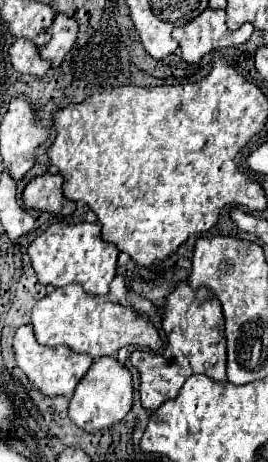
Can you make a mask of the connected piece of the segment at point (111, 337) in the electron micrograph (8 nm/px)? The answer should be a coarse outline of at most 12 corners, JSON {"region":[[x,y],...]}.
{"region":[[56,288],[36,302],[40,344],[112,356],[130,344],[158,350],[136,310]]}

